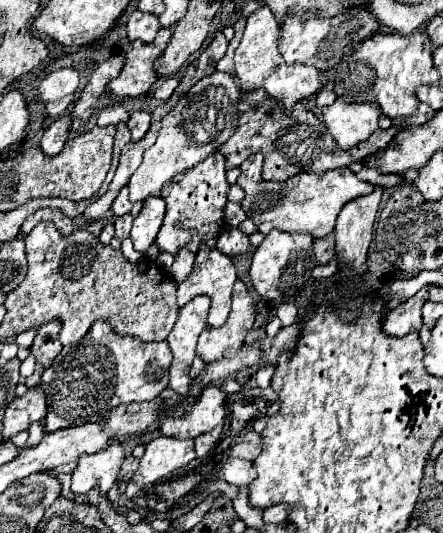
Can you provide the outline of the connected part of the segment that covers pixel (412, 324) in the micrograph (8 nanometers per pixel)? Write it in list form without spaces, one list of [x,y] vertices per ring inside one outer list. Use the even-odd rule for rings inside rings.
[[[423,286],[413,298],[409,298],[405,304],[393,308],[387,312],[383,320],[383,330],[389,336],[405,336],[413,330],[419,330],[423,326],[421,308],[427,302],[427,286]]]

